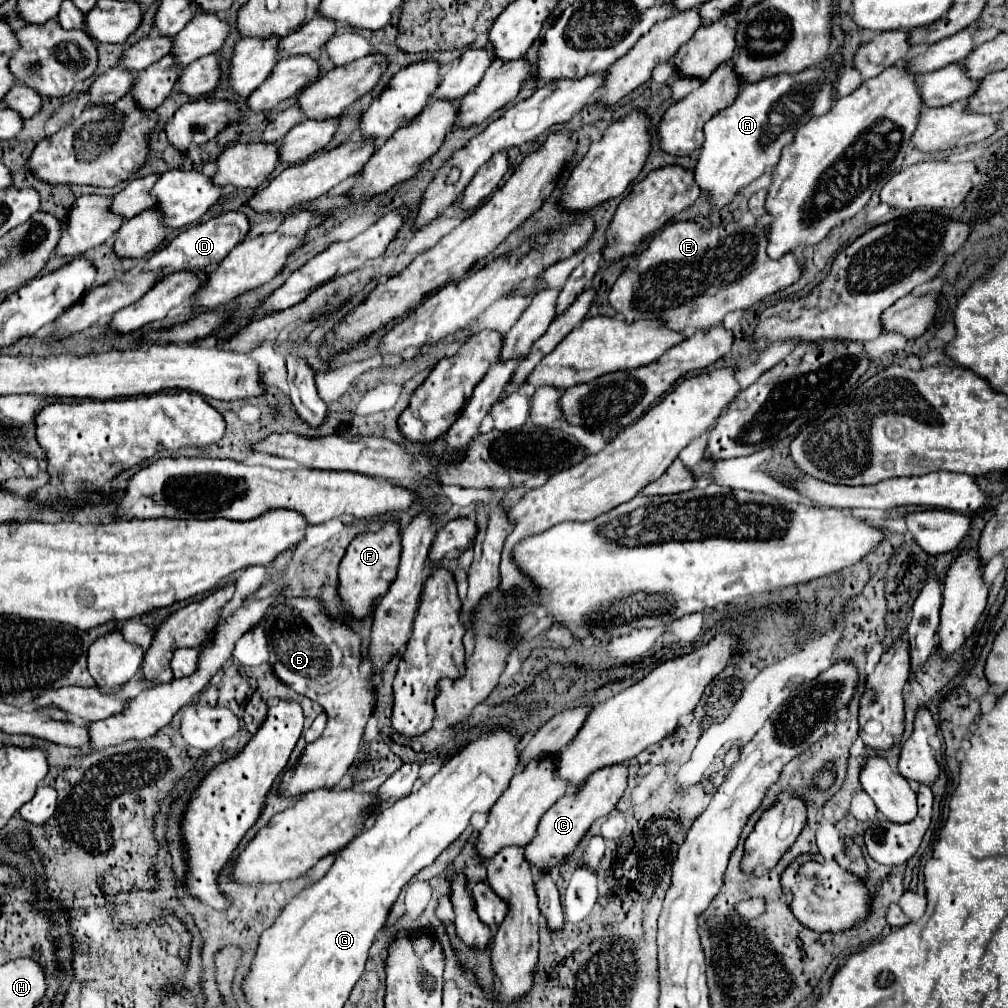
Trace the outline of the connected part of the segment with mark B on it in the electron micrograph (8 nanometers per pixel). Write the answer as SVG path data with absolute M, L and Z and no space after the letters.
M293 598L289 610L267 620L267 642L271 652L271 666L279 680L295 692L317 700L329 714L325 732L313 744L307 744L297 764L289 768L279 784L279 794L287 798L301 798L317 788L333 788L347 774L357 760L361 736L367 720L373 714L375 690L369 678L361 678L359 636L345 624L331 620L321 610L313 610L317 600Z

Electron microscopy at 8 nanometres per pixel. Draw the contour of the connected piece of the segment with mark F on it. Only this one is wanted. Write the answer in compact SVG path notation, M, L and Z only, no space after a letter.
M387 524L379 534L371 534L371 532L361 534L349 544L347 554L339 564L337 598L339 598L341 606L353 618L369 616L377 598L387 594L387 590L389 590L389 586L397 574L399 554L401 554L401 538L399 538L399 526L397 524Z

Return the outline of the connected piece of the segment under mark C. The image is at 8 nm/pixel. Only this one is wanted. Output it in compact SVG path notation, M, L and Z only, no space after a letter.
M619 764L619 766L601 768L589 776L589 780L579 788L579 792L563 796L543 814L537 828L537 836L525 846L525 860L535 872L535 878L543 874L551 874L551 876L559 874L559 868L575 852L583 836L589 832L591 824L597 818L607 816L615 808L615 804L625 792L625 786L627 786L627 766Z

